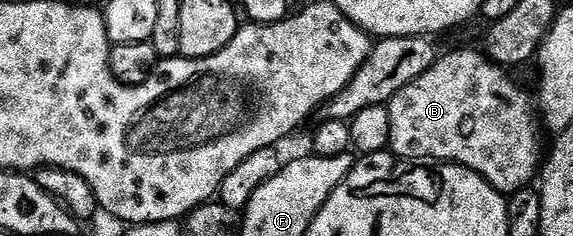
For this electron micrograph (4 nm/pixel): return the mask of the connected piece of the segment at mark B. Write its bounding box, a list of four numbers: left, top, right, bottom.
[387,49,543,196]

